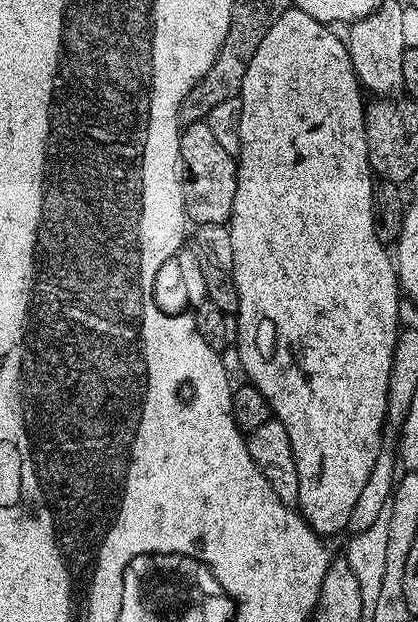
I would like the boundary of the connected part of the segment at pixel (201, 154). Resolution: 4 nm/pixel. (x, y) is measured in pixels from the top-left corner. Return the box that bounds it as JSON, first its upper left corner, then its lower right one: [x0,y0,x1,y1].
[179,121,237,226]

